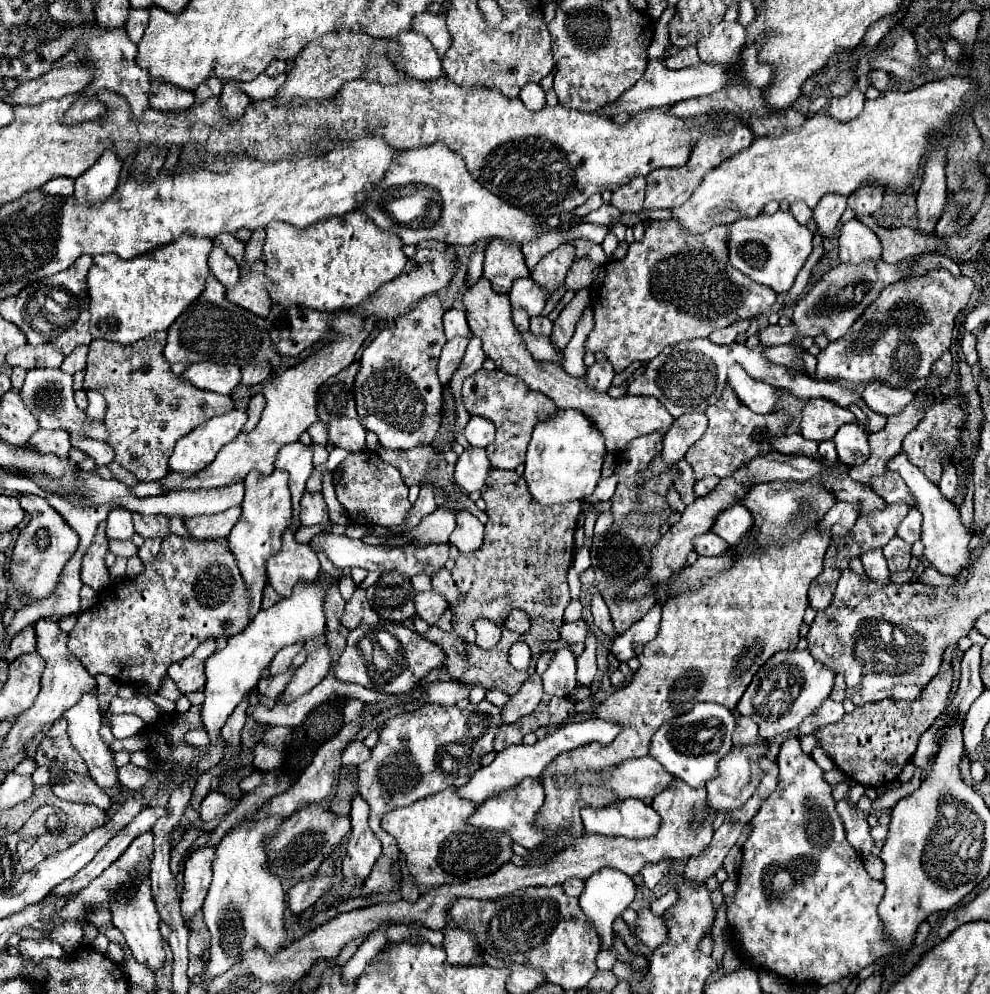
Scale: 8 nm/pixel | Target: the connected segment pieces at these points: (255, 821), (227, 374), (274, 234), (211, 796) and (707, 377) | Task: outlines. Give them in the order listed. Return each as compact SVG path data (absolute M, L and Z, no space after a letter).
M261 808L249 812L237 822L215 848L213 882L203 904L203 920L211 932L211 956L205 970L207 978L227 972L251 948L277 952L287 938L283 926L285 892L279 878L269 872L269 850L265 846L265 840L277 834L283 816L255 818L259 810Z
M197 362L183 372L183 378L187 378L197 388L217 394L231 394L231 390L241 382L241 368L233 364Z
M363 210L349 212L343 218L321 220L317 224L311 224L309 228L295 228L287 222L271 222L265 230L265 286L271 300L279 304L299 304L319 312L333 312L339 308L349 310L361 304L365 298L369 298L385 282L395 280L403 272L403 266L407 262L401 238L393 232L377 228L377 224L369 216L365 216Z
M209 792L201 802L201 820L211 822L219 814L227 814L233 808L233 802L219 792Z
M707 338L685 340L685 342L679 342L675 346L665 346L663 352L645 366L645 372L633 378L633 382L627 386L627 394L657 398L673 418L679 418L683 414L693 414L693 412L705 412L715 400L721 398L721 394L727 386L727 368L733 362L737 362L737 364L743 366L743 370L753 380L761 380L761 382L767 382L775 388L783 388L783 390L791 392L793 396L797 396L801 400L823 398L823 400L835 402L841 408L849 408L851 404L857 404L867 416L865 426L867 426L869 434L885 428L889 416L883 416L883 414L877 414L877 412L869 410L869 406L863 402L863 398L859 398L853 390L843 388L843 386L833 384L833 382L813 380L803 372L789 374L789 370L785 366L777 366L777 364L769 362L767 356L765 356L765 350L767 350L765 344L759 344L755 348L747 348L747 346L737 344L737 342L727 344L727 346L715 346Z

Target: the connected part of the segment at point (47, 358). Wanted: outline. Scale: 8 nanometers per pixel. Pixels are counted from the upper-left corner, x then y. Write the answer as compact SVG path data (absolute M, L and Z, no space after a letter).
M25 344L25 346L15 348L7 354L7 364L9 366L21 366L25 370L59 368L61 362L63 362L63 354L51 344L41 344L41 346Z

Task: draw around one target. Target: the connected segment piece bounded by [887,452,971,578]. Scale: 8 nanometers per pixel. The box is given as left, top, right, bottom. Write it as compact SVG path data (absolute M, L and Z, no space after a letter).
M899 452L895 458L891 458L891 462L887 464L887 468L893 470L893 472L897 472L897 474L901 474L901 478L905 480L907 488L911 490L911 494L913 494L913 498L917 502L919 512L923 514L923 532L921 532L921 542L925 546L923 558L927 560L929 566L933 566L943 576L957 578L961 574L961 570L971 560L971 548L969 548L971 532L963 526L963 522L959 518L959 508L941 494L941 490L937 488L937 484L929 482L925 478L925 474L907 460L905 452Z

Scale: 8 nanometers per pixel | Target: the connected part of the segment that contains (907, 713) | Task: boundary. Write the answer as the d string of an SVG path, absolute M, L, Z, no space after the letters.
M943 664L933 682L925 686L919 702L885 700L875 704L863 704L857 706L851 714L845 714L843 720L817 728L813 736L817 738L819 748L827 752L827 756L835 762L839 770L845 772L847 778L863 786L893 784L897 780L897 774L915 754L919 736L927 732L933 722L943 714L947 706L947 696L951 692L951 674L951 668L945 668Z

